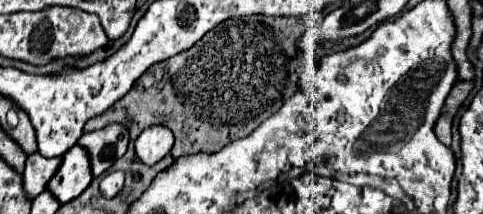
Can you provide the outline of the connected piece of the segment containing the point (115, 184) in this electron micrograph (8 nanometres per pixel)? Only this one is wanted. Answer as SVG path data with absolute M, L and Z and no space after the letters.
M116 170L116 172L108 172L102 182L100 182L100 194L104 198L114 198L124 186L124 172Z

